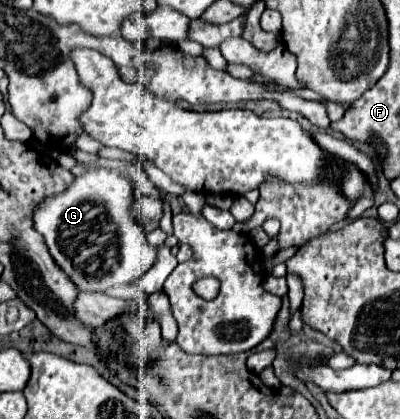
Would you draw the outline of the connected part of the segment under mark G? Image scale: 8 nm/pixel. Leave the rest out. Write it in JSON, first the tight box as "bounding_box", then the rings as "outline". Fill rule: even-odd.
{"bounding_box":[32,167,156,293],"outline":[[[98,167],[82,173],[64,193],[40,201],[32,213],[32,219],[34,229],[44,237],[52,259],[80,291],[104,293],[106,289],[134,283],[156,263],[156,247],[146,241],[144,229],[132,217],[132,185],[116,169]]]}

